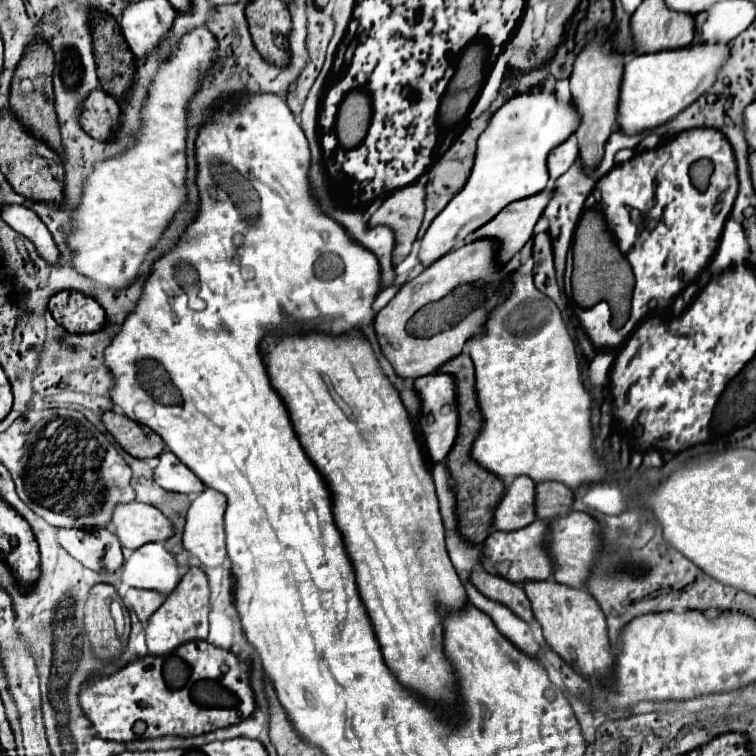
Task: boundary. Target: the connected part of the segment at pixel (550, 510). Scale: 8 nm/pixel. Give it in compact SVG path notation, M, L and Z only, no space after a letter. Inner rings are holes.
M543 481L537 483L535 489L535 509L537 517L547 521L553 517L559 517L563 513L569 513L573 505L573 491L557 481Z

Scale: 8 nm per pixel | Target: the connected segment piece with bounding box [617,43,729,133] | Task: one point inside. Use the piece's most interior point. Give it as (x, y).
(669, 81)

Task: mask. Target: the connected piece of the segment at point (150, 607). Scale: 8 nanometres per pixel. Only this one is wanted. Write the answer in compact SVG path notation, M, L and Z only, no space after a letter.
M129 589L123 603L127 607L131 607L139 621L145 625L149 621L149 617L163 605L165 597L161 593L153 593L153 591L141 591L141 589Z

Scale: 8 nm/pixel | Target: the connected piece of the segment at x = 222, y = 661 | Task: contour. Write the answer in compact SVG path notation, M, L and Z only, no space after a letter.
M191 641L177 649L177 655L189 663L193 675L181 689L169 689L163 681L163 673L151 663L131 661L127 667L111 677L93 677L79 695L83 713L93 723L101 739L109 741L133 741L139 735L133 733L135 721L145 721L145 739L153 737L193 737L223 729L251 717L257 709L255 695L249 685L249 665L245 665L231 651L219 649L207 641Z

